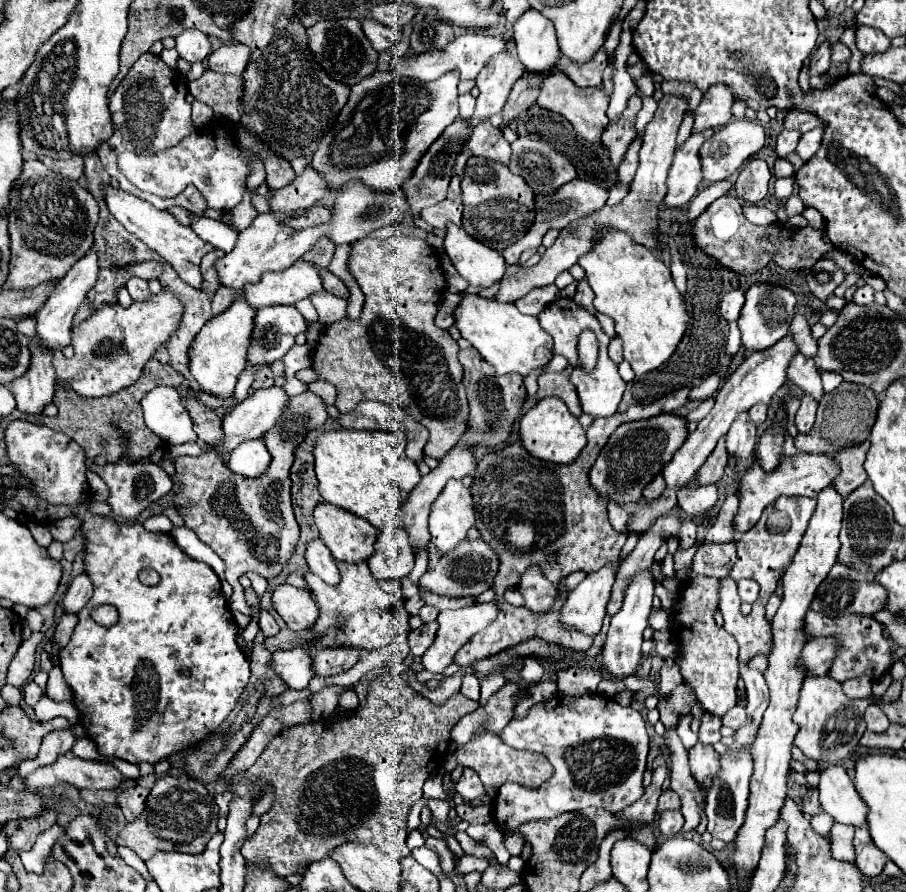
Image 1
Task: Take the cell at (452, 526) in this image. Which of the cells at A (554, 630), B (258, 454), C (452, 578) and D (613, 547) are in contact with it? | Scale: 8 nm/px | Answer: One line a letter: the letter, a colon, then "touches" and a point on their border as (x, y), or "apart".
A: apart
B: apart
C: touches (447, 553)
D: touches (473, 505)

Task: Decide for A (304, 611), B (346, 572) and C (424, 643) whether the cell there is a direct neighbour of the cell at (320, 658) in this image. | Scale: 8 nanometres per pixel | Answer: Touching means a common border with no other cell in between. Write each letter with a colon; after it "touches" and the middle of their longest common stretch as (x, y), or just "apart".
A: apart
B: touches (338, 647)
C: apart

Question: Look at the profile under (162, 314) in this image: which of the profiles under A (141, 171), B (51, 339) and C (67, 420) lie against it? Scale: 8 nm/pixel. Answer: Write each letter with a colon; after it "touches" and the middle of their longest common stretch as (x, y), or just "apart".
A: apart
B: touches (70, 335)
C: touches (107, 394)

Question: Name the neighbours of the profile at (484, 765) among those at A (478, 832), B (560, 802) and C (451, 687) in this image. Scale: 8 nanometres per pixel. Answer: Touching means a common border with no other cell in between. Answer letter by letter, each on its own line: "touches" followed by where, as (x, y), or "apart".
A: apart
B: touches (525, 749)
C: apart

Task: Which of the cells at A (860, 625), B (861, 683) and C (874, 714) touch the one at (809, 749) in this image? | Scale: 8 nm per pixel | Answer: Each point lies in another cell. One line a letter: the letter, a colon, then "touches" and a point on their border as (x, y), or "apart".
A: touches (833, 678)
B: touches (853, 697)
C: touches (863, 716)

